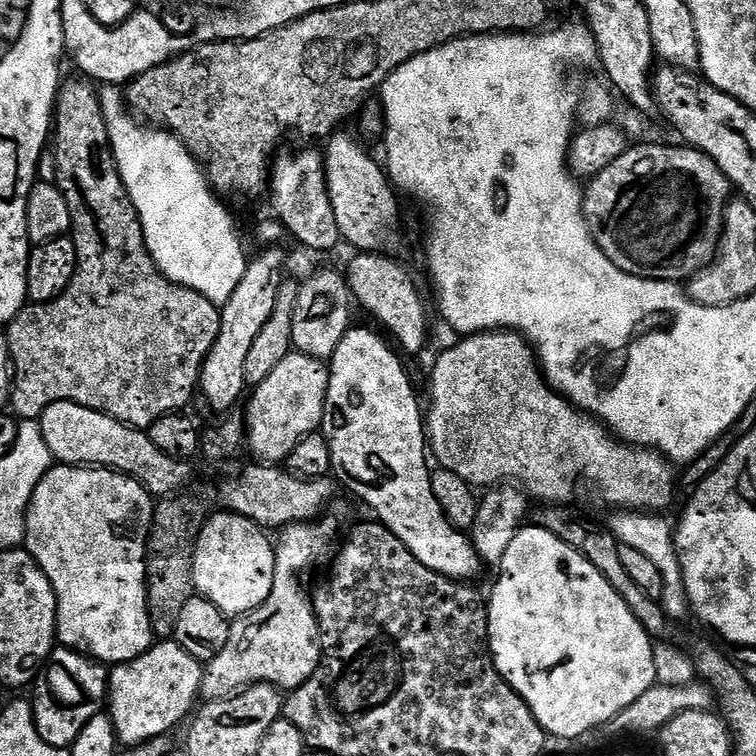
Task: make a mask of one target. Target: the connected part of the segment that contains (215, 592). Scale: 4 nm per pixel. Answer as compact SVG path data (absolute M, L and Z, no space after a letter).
M220 510L220 513L209 515L204 522L200 537L196 539L196 549L192 552L192 586L205 600L210 601L218 610L229 618L247 617L255 613L270 598L276 573L276 549L273 541L268 541L269 533L235 512Z

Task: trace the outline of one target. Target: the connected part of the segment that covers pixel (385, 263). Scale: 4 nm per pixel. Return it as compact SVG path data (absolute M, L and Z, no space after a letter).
M356 254L348 268L346 284L355 303L359 307L361 304L378 323L385 324L392 331L391 339L401 349L404 347L408 352L420 352L428 340L428 316L424 313L424 300L415 282L408 277L407 270L392 260L395 259L384 254Z

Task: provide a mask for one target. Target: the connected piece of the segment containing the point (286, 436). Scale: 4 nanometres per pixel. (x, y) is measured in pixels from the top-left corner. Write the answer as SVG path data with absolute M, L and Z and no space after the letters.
M295 350L270 370L270 378L255 385L246 415L246 448L248 444L257 461L272 466L287 461L294 446L323 425L327 389L328 364Z

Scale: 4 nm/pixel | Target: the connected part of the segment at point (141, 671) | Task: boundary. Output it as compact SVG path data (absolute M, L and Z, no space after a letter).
M172 638L153 643L137 660L113 668L116 669L112 676L110 672L110 695L106 704L112 707L110 719L116 739L124 746L147 744L155 736L169 735L175 724L182 723L184 719L187 721L193 711L192 703L200 692L200 683L204 680L201 661L182 650L182 646Z

